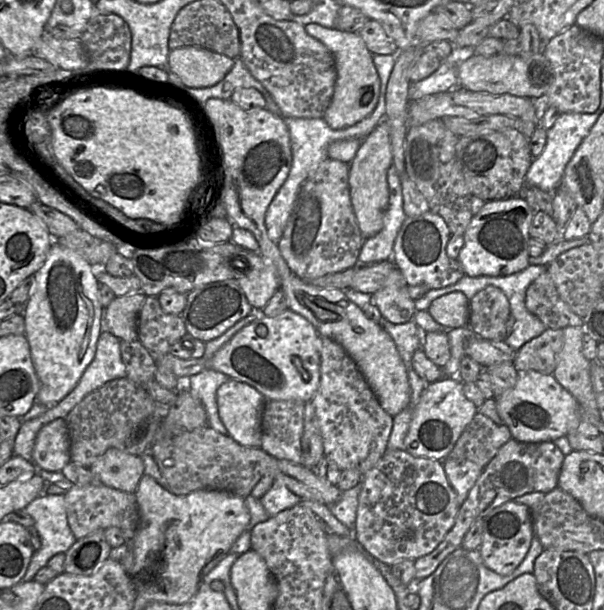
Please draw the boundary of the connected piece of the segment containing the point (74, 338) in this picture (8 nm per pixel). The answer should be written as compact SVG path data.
M53 241L44 264L34 275L35 288L23 307L25 337L40 381L36 401L51 407L78 384L93 361L104 308L98 300L99 282L92 265L77 252Z

